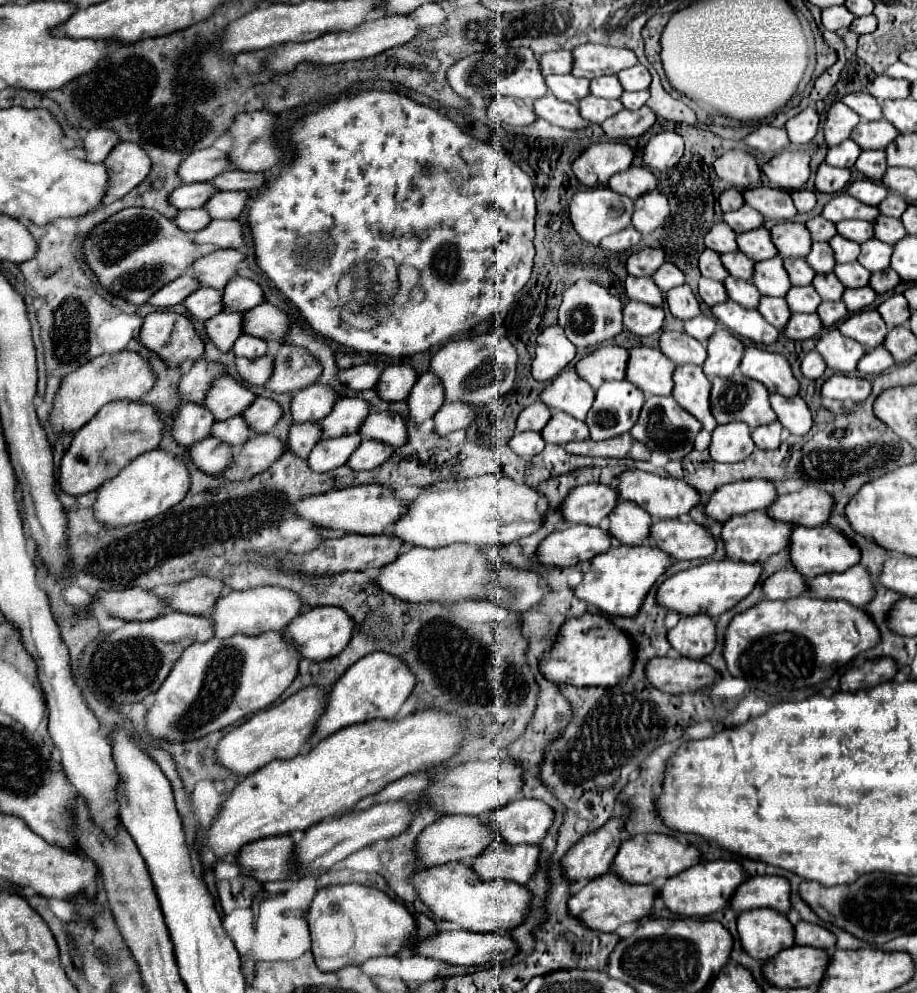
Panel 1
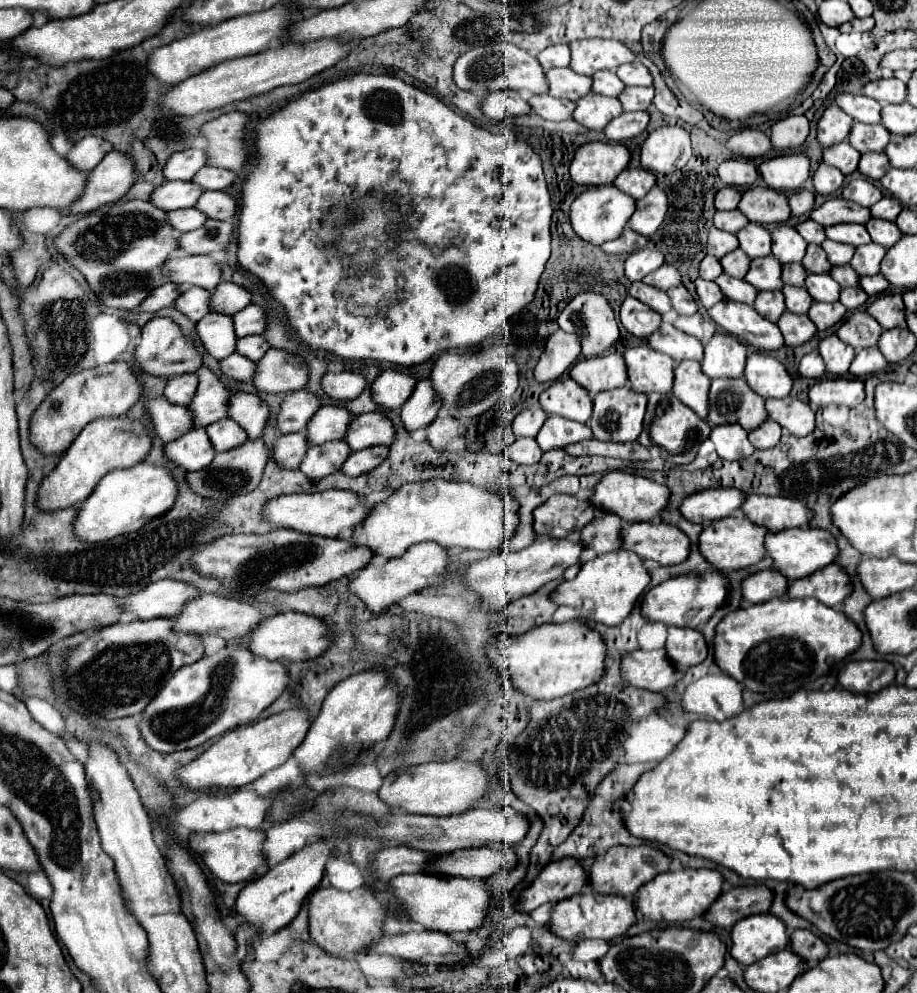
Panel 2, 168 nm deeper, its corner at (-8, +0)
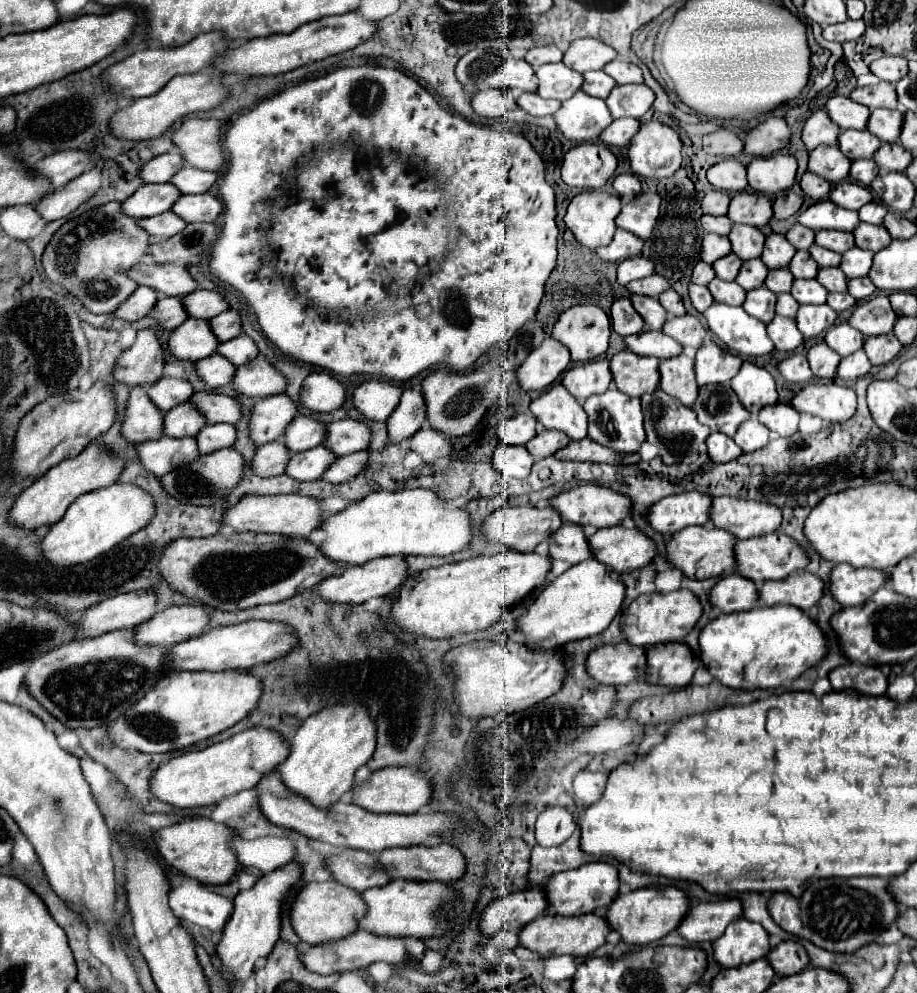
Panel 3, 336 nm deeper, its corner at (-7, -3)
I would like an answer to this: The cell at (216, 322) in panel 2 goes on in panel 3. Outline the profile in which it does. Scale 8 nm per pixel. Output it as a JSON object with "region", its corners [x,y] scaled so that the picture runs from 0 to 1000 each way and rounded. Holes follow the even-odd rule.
{"region":[[[203,320],[203,324],[188,332],[183,340],[183,350],[194,363],[214,365],[218,361],[233,356],[236,348],[238,342],[231,336],[229,326],[216,320]]]}

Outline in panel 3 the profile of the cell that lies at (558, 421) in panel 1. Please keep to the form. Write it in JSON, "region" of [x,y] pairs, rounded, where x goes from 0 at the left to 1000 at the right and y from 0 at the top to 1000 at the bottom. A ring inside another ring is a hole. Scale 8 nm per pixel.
{"region":[[[589,433],[578,445],[574,445],[574,451],[582,463],[591,463],[615,451],[619,445],[622,441],[609,433]]]}

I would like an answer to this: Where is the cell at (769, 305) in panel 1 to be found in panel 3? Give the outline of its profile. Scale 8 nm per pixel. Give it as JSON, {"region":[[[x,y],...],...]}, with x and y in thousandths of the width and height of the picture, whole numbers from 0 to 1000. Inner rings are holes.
{"region":[[[831,288],[814,294],[814,302],[809,308],[818,318],[838,326],[844,320],[844,306],[846,306],[846,296],[835,292],[835,288]]]}

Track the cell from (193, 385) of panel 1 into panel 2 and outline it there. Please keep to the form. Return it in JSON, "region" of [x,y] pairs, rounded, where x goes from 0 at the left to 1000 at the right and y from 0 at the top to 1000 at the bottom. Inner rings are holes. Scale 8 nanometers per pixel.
{"region":[[[215,376],[186,380],[182,390],[180,390],[180,400],[182,400],[182,404],[193,406],[193,408],[206,408],[210,404],[210,400],[213,400],[215,388],[217,388]]]}

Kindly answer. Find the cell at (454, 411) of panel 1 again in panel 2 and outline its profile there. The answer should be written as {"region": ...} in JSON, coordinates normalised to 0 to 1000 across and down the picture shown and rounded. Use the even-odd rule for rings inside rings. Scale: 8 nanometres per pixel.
{"region":[[[477,420],[468,430],[466,430],[466,436],[468,436],[468,446],[483,454],[483,446],[496,438],[503,438],[507,434],[507,428],[498,422],[498,420]]]}

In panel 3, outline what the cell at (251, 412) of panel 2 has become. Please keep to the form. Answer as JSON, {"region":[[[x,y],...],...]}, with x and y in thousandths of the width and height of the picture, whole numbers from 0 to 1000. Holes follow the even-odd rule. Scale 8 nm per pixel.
{"region":[[[212,395],[207,399],[207,407],[212,407],[229,427],[238,427],[238,425],[257,427],[262,423],[262,407],[244,397]]]}

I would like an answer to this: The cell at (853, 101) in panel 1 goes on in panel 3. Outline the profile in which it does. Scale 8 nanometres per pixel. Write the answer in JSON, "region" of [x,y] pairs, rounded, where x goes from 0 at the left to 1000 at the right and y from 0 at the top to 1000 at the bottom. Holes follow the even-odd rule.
{"region":[[[907,97],[901,103],[901,113],[909,125],[914,125],[918,131],[931,129],[931,131],[942,131],[947,125],[949,111],[923,97]]]}

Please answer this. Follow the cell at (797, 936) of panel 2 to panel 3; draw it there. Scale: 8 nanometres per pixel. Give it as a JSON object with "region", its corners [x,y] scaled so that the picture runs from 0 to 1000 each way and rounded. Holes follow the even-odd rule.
{"region":[[[864,947],[844,953],[835,965],[848,983],[862,983],[875,979],[881,973],[881,963],[877,953]]]}

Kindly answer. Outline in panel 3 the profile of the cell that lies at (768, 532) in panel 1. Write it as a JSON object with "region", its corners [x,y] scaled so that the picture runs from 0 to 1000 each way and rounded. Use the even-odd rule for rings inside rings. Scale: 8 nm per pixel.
{"region":[[[750,530],[728,540],[726,562],[737,574],[744,574],[748,582],[755,582],[755,584],[783,582],[794,570],[800,568],[800,546],[803,542],[792,534],[785,534],[779,530]]]}

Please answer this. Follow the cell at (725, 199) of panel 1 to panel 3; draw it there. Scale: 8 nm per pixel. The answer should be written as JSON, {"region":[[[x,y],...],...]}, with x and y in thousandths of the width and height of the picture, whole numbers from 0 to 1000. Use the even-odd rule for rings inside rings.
{"region":[[[776,191],[766,199],[766,213],[768,216],[779,216],[779,218],[790,218],[794,213],[796,197],[787,191]]]}

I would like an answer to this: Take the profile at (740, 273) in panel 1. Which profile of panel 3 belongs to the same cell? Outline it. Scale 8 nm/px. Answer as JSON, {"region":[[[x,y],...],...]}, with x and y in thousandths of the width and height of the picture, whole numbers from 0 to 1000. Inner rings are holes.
{"region":[[[798,254],[779,266],[779,274],[787,282],[803,282],[807,268],[809,268],[809,262],[805,258],[800,258],[800,254]]]}

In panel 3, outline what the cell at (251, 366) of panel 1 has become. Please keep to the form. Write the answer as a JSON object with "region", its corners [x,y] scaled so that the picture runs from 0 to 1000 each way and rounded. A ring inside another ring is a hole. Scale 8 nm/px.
{"region":[[[236,354],[231,359],[225,359],[216,365],[212,365],[212,371],[214,371],[214,377],[218,379],[218,383],[222,387],[227,387],[229,391],[240,391],[240,389],[251,387],[251,383],[255,381],[255,373],[257,373],[255,367],[246,365],[246,361],[242,361]]]}

